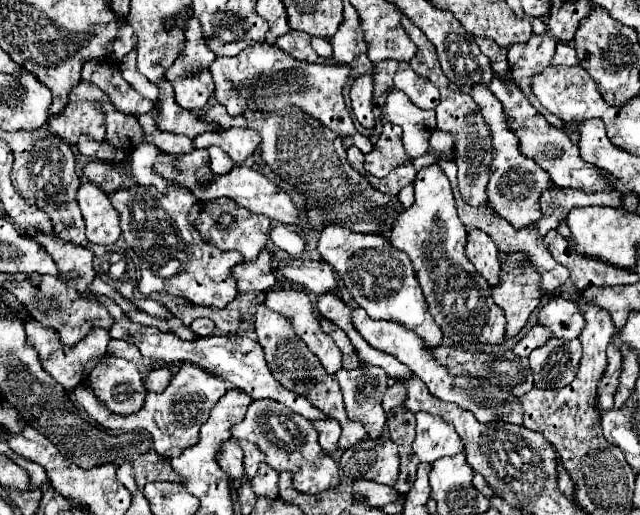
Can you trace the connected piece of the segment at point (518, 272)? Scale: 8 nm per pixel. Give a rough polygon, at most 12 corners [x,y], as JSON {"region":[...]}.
{"region":[[524,252],[502,258],[492,298],[514,336],[544,300],[542,276]]}

